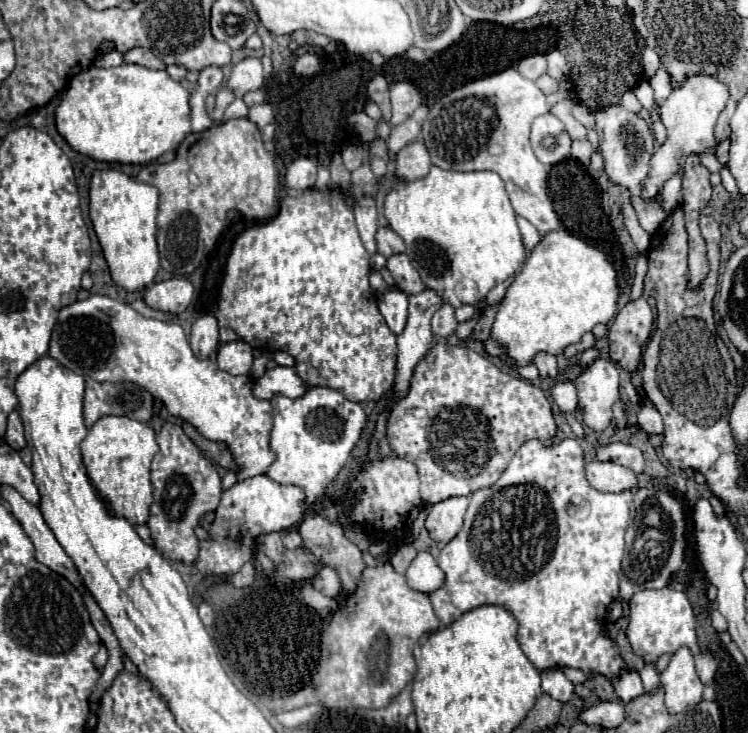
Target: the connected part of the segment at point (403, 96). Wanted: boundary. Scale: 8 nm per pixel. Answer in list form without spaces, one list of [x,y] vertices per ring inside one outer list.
[[[405,80],[395,82],[391,86],[391,104],[393,104],[393,116],[391,116],[389,124],[395,126],[395,124],[405,122],[421,106],[419,90]]]

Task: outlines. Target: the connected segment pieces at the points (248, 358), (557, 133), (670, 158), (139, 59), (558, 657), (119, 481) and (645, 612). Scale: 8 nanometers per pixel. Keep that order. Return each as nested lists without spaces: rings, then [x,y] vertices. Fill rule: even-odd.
[[[227,342],[219,346],[217,364],[229,374],[249,374],[253,364],[251,346],[247,342]]]
[[[543,114],[531,124],[531,148],[539,162],[555,164],[569,156],[571,138],[557,116]]]
[[[691,74],[677,88],[673,88],[671,96],[659,106],[661,122],[667,128],[667,142],[659,146],[659,150],[651,158],[651,170],[643,190],[645,198],[655,198],[661,192],[665,180],[681,170],[681,158],[695,152],[715,154],[717,142],[713,132],[715,132],[717,118],[725,108],[727,100],[729,100],[729,86],[709,74]]]
[[[133,48],[125,54],[125,62],[131,62],[131,64],[139,64],[139,66],[145,66],[145,68],[153,68],[153,70],[161,70],[165,68],[163,60],[157,58],[149,48]]]
[[[565,438],[561,442],[555,442],[551,446],[545,446],[539,440],[529,440],[525,442],[513,456],[511,464],[507,466],[507,470],[501,474],[501,478],[483,490],[477,490],[475,494],[471,494],[469,498],[469,508],[465,514],[465,524],[461,528],[461,532],[443,546],[443,550],[439,552],[437,564],[439,568],[445,572],[445,582],[439,590],[433,590],[429,594],[433,610],[437,614],[437,618],[441,620],[441,624],[451,624],[455,622],[463,612],[477,608],[481,604],[499,604],[509,608],[515,618],[519,620],[519,632],[517,632],[517,640],[521,644],[523,654],[539,668],[575,668],[575,670],[583,670],[587,678],[595,678],[595,676],[605,676],[609,682],[613,682],[615,694],[619,696],[621,702],[629,702],[633,698],[637,698],[639,694],[643,694],[643,684],[639,678],[639,672],[635,670],[627,670],[627,662],[623,662],[623,654],[619,654],[619,646],[615,646],[615,640],[605,636],[605,616],[609,610],[609,604],[615,602],[619,598],[619,570],[621,570],[621,558],[625,552],[625,530],[629,526],[629,516],[631,516],[631,502],[633,502],[633,494],[631,492],[621,492],[621,494],[605,494],[605,492],[597,492],[585,476],[585,454],[581,452],[581,446],[575,438]]]
[[[103,416],[91,428],[81,442],[83,464],[99,494],[109,502],[113,514],[127,518],[131,524],[145,524],[149,516],[151,480],[149,468],[153,456],[159,452],[155,432],[149,424],[127,416]]]
[[[661,588],[661,590],[641,590],[639,594],[635,594],[629,600],[629,628],[627,628],[627,636],[629,642],[635,650],[635,654],[643,656],[645,662],[657,662],[657,658],[665,652],[673,654],[677,652],[677,648],[687,646],[693,654],[695,654],[695,662],[697,662],[697,674],[701,678],[701,682],[713,682],[713,674],[717,672],[719,662],[711,656],[711,654],[701,654],[699,644],[697,644],[697,636],[695,636],[695,616],[693,616],[693,608],[689,602],[681,600],[681,592],[673,590],[673,588]]]

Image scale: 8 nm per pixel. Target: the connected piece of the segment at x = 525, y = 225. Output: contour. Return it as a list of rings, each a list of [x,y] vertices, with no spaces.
[[[517,218],[517,222],[519,222],[519,230],[521,230],[521,236],[523,236],[525,250],[527,250],[527,254],[531,254],[531,250],[539,244],[541,234],[539,234],[539,230],[535,230],[535,226],[531,226],[531,222],[527,222],[525,218]]]

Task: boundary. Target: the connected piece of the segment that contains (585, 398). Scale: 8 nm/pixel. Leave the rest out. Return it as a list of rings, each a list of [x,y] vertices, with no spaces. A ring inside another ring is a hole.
[[[597,358],[577,380],[579,410],[583,424],[595,432],[605,430],[613,423],[613,404],[619,402],[619,370],[615,362]]]

